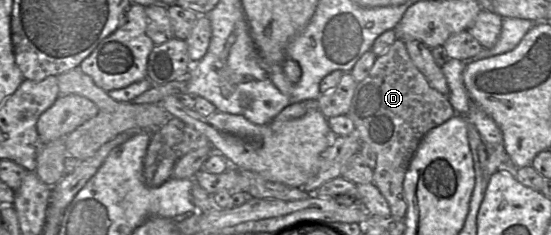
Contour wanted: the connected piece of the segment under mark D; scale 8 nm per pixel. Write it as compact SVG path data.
M400 38L376 58L366 78L357 84L347 115L363 144L368 144L376 153L372 183L386 199L391 216L405 218L404 180L423 137L456 114L448 97L433 88L416 67L406 42Z

